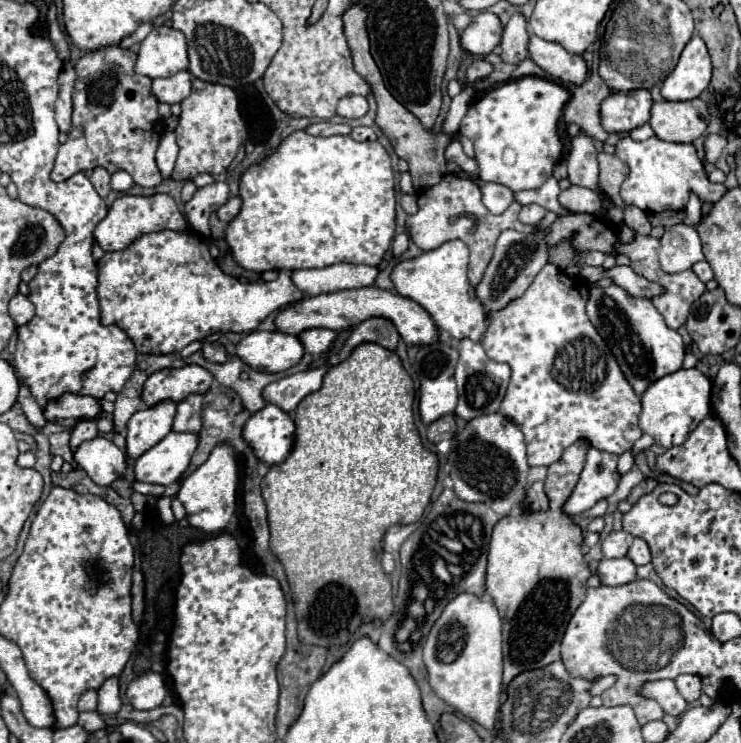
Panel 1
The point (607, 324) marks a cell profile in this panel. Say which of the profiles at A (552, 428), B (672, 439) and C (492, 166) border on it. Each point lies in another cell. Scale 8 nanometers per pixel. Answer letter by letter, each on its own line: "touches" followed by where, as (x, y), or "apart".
A: touches (607, 346)
B: touches (660, 378)
C: apart

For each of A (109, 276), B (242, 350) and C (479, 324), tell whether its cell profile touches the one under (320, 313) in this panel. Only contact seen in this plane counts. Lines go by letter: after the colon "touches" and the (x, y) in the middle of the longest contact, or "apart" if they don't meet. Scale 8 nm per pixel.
A: touches (295, 302)
B: touches (286, 333)
C: touches (420, 305)

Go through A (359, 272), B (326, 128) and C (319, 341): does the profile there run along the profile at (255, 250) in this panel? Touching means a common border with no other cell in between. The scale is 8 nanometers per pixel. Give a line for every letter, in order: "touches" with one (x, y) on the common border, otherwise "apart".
A: touches (335, 263)
B: touches (324, 135)
C: apart

